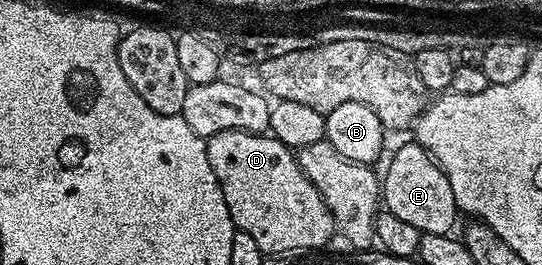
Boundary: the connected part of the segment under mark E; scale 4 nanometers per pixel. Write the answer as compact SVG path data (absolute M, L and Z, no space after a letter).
M416 141L405 143L389 159L385 167L385 175L381 179L381 197L384 210L390 211L399 221L407 221L410 225L427 233L448 235L457 223L459 212L455 193L451 193L451 181L447 181L447 173L429 152L423 150Z

